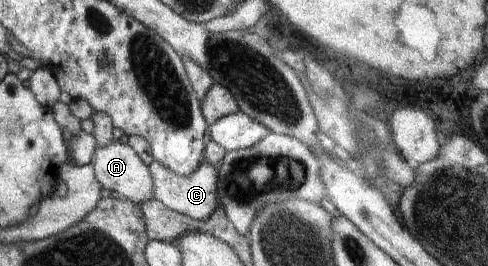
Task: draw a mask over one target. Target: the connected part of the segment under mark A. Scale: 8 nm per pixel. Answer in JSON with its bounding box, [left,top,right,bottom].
[91,140,154,205]

